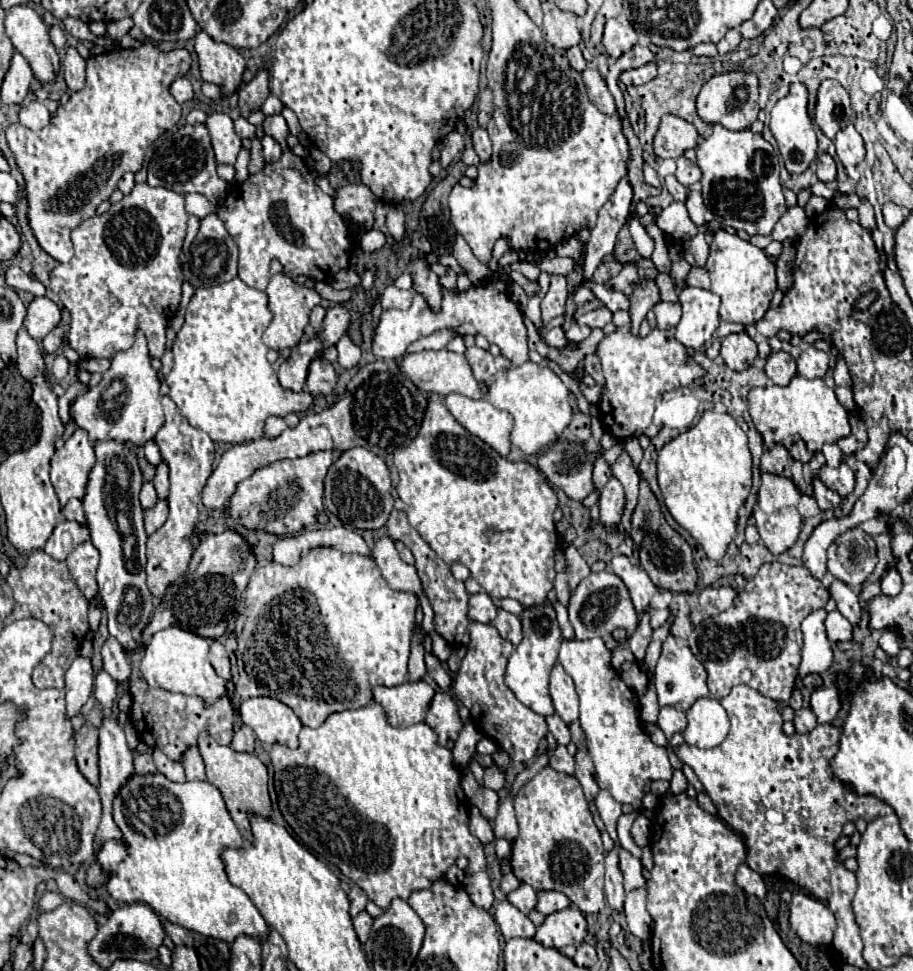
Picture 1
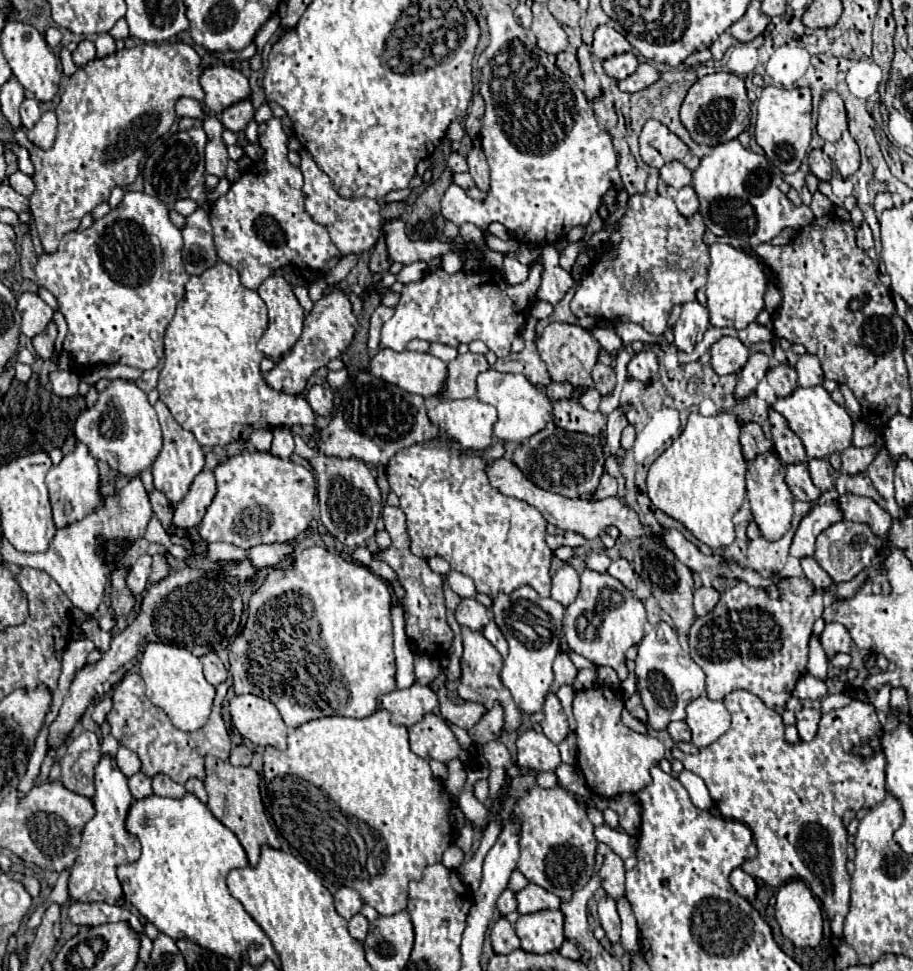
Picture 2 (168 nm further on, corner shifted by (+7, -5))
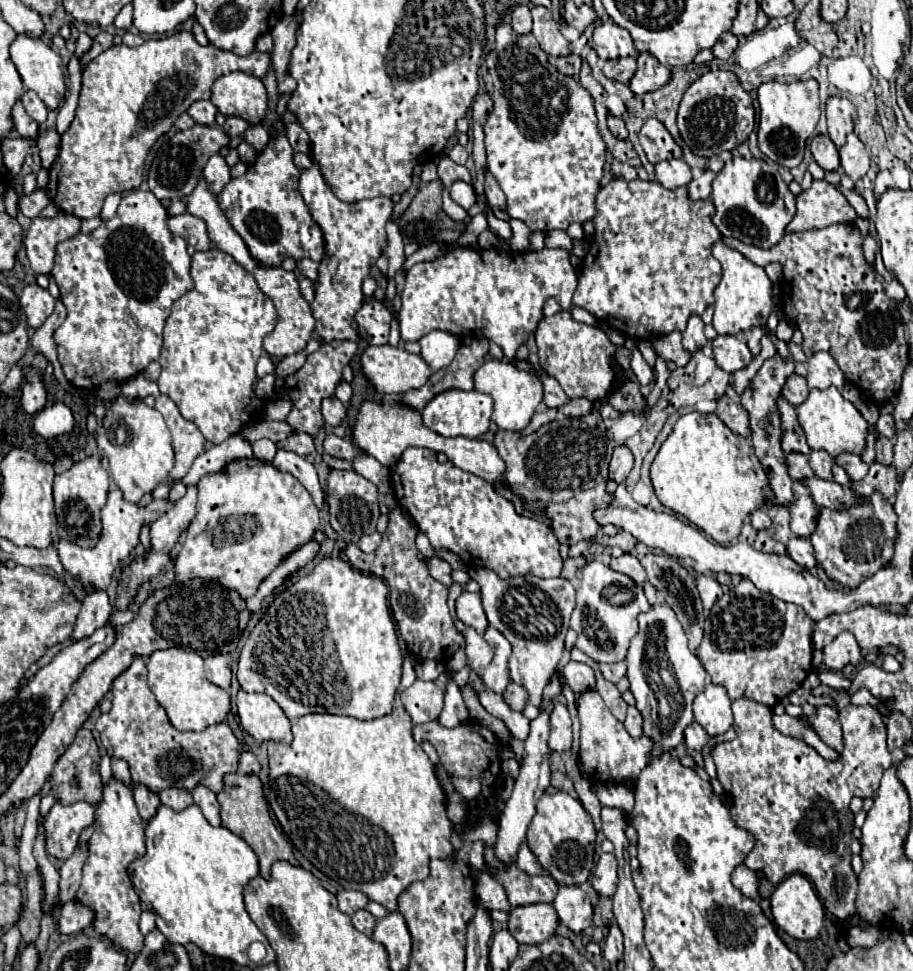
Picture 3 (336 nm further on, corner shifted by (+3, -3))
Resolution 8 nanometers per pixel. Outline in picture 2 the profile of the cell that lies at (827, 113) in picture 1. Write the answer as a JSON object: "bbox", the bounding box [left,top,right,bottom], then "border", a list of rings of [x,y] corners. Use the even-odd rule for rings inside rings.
{"bbox":[816,91,848,143],"border":[[[836,91],[824,93],[818,107],[818,125],[816,125],[818,135],[824,141],[836,143],[846,127],[848,127],[848,117],[842,97]]]}

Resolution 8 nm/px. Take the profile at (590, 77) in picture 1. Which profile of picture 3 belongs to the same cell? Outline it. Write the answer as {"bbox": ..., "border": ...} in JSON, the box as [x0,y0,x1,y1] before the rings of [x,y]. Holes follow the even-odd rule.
{"bbox":[608,117,628,139],"border":[[[608,117],[608,129],[616,139],[628,139],[628,131],[624,127],[624,121],[618,117]]]}

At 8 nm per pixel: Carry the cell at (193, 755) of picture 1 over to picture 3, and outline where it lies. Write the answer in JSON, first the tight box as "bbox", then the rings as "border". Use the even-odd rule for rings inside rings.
{"bbox":[192,785,220,827],"border":[[[196,785],[192,791],[194,803],[200,807],[200,811],[204,813],[204,817],[208,819],[208,823],[212,827],[220,825],[220,805],[216,801],[216,793],[212,793],[208,787],[204,785]]]}

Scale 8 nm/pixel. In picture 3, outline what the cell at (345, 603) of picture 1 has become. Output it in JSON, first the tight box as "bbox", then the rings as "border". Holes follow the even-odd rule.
{"bbox":[238,557,402,719],"border":[[[324,557],[314,571],[280,593],[266,615],[250,633],[238,661],[238,681],[248,693],[268,693],[288,715],[296,719],[308,713],[348,715],[354,719],[376,719],[388,715],[402,677],[402,651],[396,625],[388,607],[388,585],[366,575],[344,559]]]}

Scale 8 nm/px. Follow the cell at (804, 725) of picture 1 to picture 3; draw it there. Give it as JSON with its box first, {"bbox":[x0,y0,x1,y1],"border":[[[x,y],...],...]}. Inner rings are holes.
{"bbox":[802,705,844,753],"border":[[[802,705],[804,717],[814,725],[814,731],[818,733],[818,737],[832,749],[836,749],[838,753],[844,749],[844,741],[842,741],[842,727],[840,727],[840,719],[838,719],[838,711],[834,707],[814,707],[814,705]]]}

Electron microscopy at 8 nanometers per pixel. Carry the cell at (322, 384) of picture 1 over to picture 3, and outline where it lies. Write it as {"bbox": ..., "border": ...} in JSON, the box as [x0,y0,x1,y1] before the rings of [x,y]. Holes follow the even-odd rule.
{"bbox":[322,397,346,427],"border":[[[330,397],[330,399],[322,401],[322,415],[324,415],[326,425],[338,427],[342,423],[342,419],[346,417],[346,409],[336,397]]]}

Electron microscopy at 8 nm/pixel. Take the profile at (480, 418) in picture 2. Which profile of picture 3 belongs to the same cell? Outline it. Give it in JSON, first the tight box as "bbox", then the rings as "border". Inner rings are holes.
{"bbox":[422,389,492,439],"border":[[[448,389],[436,395],[428,401],[428,405],[422,409],[422,423],[444,437],[470,437],[476,439],[488,431],[492,415],[492,399],[480,391],[460,391],[460,389]]]}

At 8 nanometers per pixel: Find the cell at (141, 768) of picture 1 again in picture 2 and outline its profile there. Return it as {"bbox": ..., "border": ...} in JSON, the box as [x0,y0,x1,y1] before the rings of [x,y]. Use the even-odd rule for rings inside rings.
{"bbox":[128,771,152,799],"border":[[[138,771],[136,775],[132,775],[128,779],[128,785],[130,785],[130,791],[134,795],[134,799],[142,799],[142,797],[148,797],[152,793],[152,787],[150,787],[150,777],[144,775],[142,771]]]}

